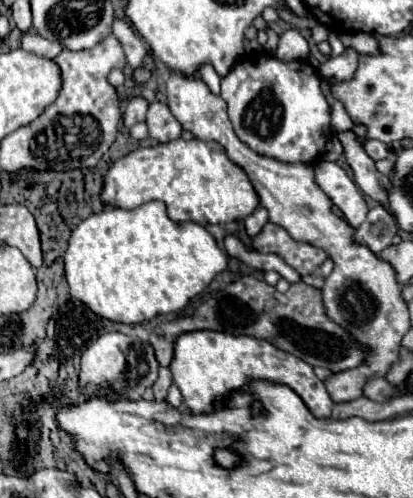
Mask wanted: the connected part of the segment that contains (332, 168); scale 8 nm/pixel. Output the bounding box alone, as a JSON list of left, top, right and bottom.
[315,160,369,228]

